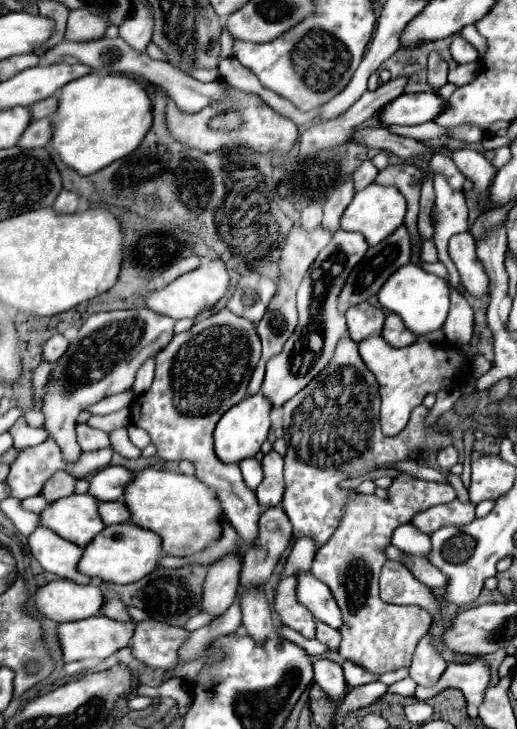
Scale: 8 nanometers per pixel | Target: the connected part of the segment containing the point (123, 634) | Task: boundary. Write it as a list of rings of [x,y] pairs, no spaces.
[[[94,615],[82,621],[72,621],[72,623],[62,623],[58,627],[58,635],[60,635],[60,643],[62,643],[62,653],[64,653],[64,661],[82,661],[82,659],[106,659],[112,653],[116,653],[122,647],[130,645],[130,639],[134,635],[134,621],[114,621],[108,619],[106,615]]]

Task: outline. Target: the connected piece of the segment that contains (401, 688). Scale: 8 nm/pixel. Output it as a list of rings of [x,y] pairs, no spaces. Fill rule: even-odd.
[[[406,677],[406,679],[402,679],[402,681],[388,687],[388,693],[402,695],[402,697],[414,697],[414,691],[416,691],[416,683],[410,677]]]

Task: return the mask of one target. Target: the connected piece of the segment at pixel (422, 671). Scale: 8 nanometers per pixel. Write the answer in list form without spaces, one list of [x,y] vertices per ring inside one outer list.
[[[422,637],[422,641],[416,647],[412,667],[410,667],[410,677],[424,687],[432,687],[438,683],[440,675],[444,673],[446,661],[440,657],[440,653],[434,649],[430,637]]]

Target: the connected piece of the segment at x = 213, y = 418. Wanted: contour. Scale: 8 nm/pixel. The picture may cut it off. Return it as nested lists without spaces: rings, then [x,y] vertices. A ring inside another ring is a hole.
[[[222,309],[198,321],[192,329],[172,337],[172,341],[156,355],[156,375],[150,389],[144,395],[138,395],[130,405],[132,423],[148,431],[160,459],[190,461],[196,469],[196,477],[216,489],[226,521],[246,545],[254,545],[258,539],[258,519],[262,509],[256,493],[246,487],[240,467],[216,459],[212,433],[220,417],[246,397],[248,379],[252,377],[258,359],[260,339],[256,335],[256,325]]]

